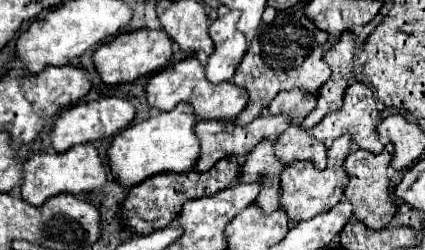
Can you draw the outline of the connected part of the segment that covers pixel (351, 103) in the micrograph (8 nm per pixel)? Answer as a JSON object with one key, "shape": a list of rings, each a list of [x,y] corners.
{"shape":[[[352,83],[348,85],[348,89],[344,91],[344,105],[340,111],[336,113],[330,113],[328,117],[324,117],[324,121],[320,121],[316,127],[312,127],[310,135],[316,139],[316,141],[322,141],[322,143],[330,143],[334,141],[336,137],[348,133],[352,137],[352,143],[356,143],[360,149],[364,151],[370,151],[374,155],[378,155],[384,145],[380,143],[380,139],[376,137],[376,125],[382,121],[378,109],[376,109],[376,103],[374,103],[374,95],[370,91],[370,87],[366,87],[364,83]]]}

